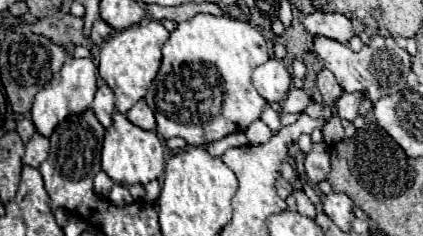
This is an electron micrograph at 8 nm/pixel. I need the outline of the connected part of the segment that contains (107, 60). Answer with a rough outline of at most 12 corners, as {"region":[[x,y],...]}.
{"region":[[146,20],[100,50],[98,72],[116,110],[144,128],[142,100],[158,74],[170,32]]}

